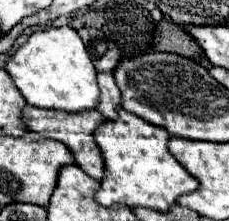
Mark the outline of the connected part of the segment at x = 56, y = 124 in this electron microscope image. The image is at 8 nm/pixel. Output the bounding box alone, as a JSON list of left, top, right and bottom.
[23,107,105,179]

